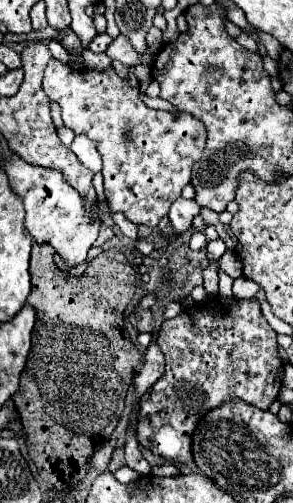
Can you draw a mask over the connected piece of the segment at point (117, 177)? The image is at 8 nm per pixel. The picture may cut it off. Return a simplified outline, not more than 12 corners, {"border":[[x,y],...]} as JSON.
{"border":[[45,68],[63,122],[97,144],[105,200],[155,228],[205,126],[153,110],[113,68]]}

